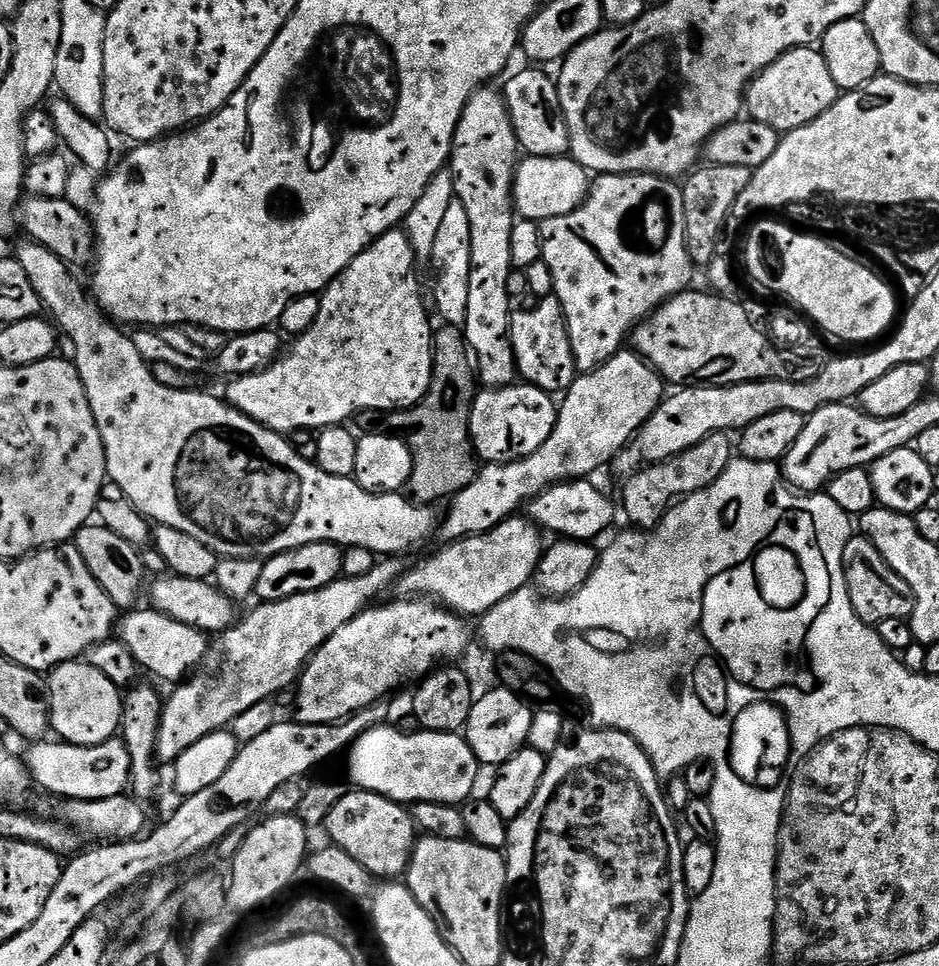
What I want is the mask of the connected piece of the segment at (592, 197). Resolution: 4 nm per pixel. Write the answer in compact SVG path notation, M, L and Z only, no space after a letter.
M623 172L622 174L600 174L591 181L588 196L570 214L562 214L558 218L550 218L540 224L543 260L550 266L550 278L554 278L552 291L557 302L564 311L564 321L568 327L570 350L574 350L577 373L593 372L598 366L605 364L611 356L625 347L635 328L647 316L652 315L661 304L672 296L676 296L689 287L694 265L686 246L686 214L684 213L684 190L675 179L667 176L651 176L645 172Z

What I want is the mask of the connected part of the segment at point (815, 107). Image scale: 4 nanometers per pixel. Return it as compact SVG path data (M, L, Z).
M815 47L795 48L779 56L766 70L762 70L748 85L746 112L749 117L778 133L793 132L796 128L814 122L838 98L830 66L826 66L824 53Z

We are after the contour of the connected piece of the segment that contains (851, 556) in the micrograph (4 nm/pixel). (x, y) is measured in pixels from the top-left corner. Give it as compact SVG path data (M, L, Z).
M854 534L846 542L844 573L850 590L850 600L856 613L866 623L879 626L886 618L908 620L916 605L916 595L906 581L878 554L876 547L862 535Z

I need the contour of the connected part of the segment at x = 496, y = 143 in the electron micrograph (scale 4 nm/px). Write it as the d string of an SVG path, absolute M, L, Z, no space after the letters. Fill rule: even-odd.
M481 86L470 102L466 102L456 127L450 171L456 183L456 198L461 200L470 218L472 269L469 309L466 310L462 331L474 357L479 383L489 388L507 388L518 380L512 339L508 337L508 279L514 275L512 183L516 177L517 163L518 145L504 97L497 89L495 92L492 86Z

